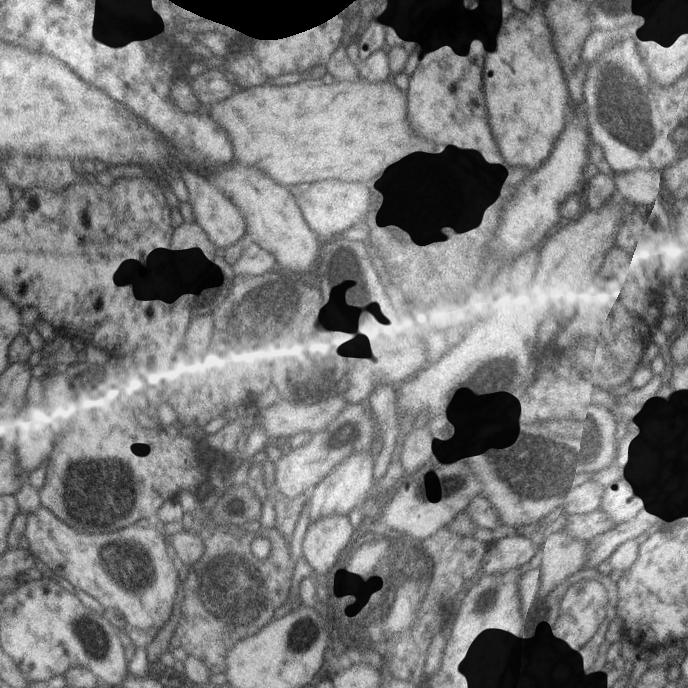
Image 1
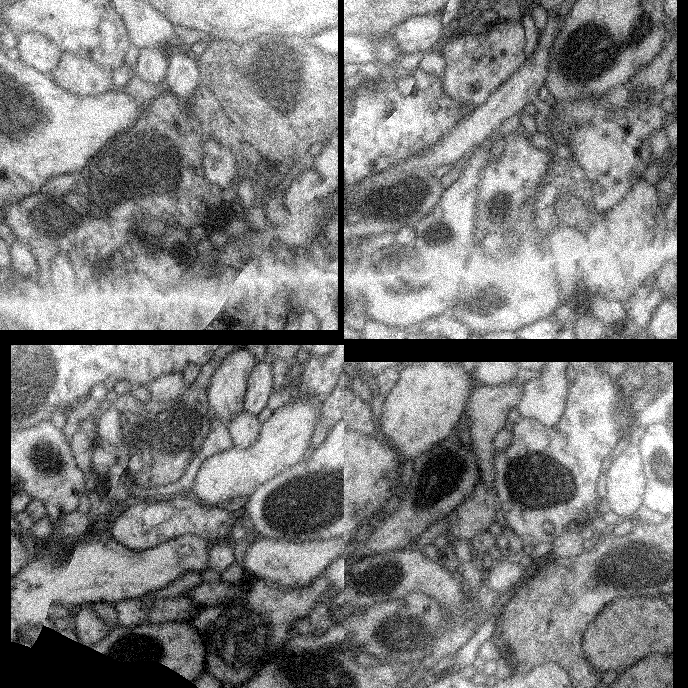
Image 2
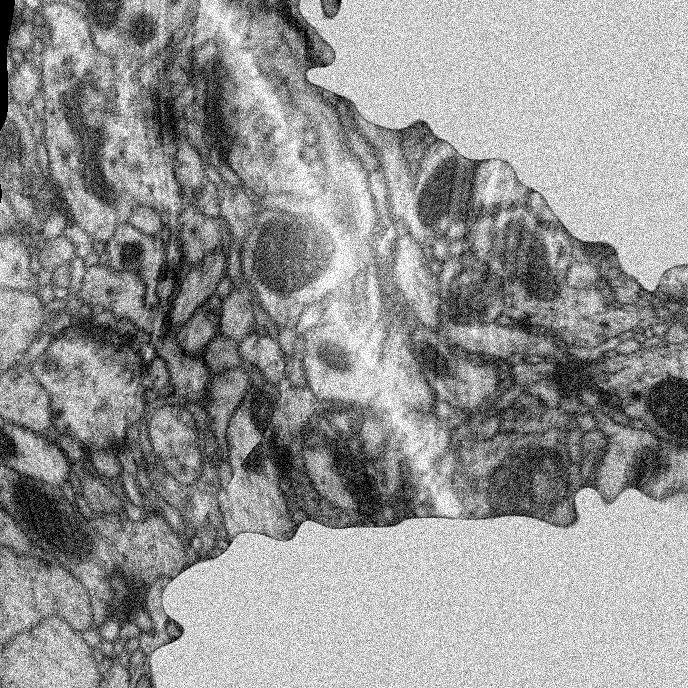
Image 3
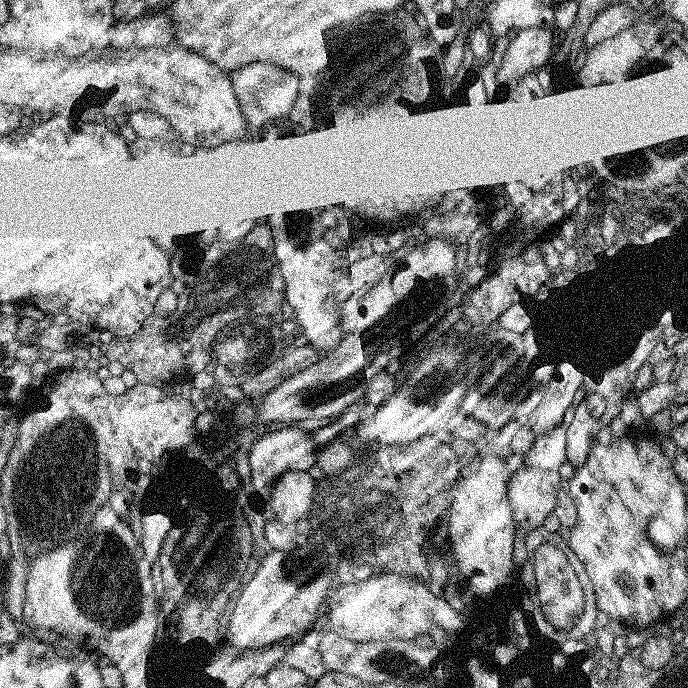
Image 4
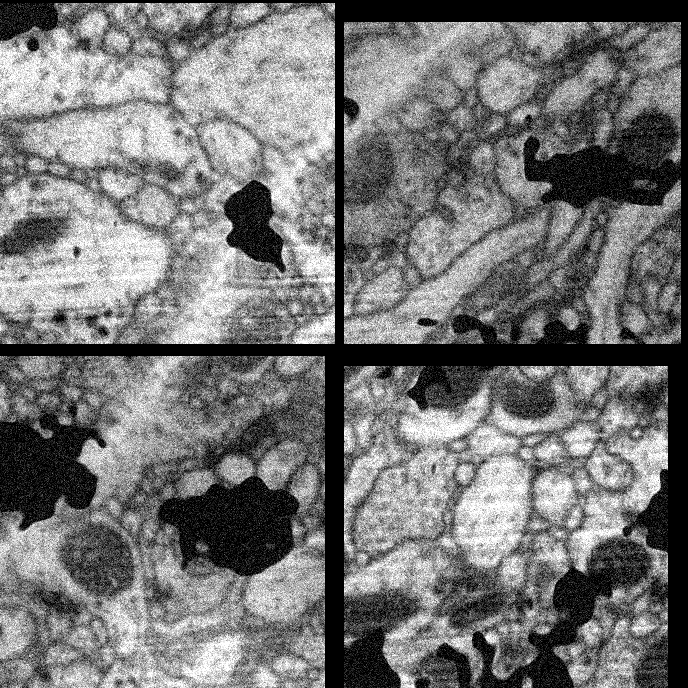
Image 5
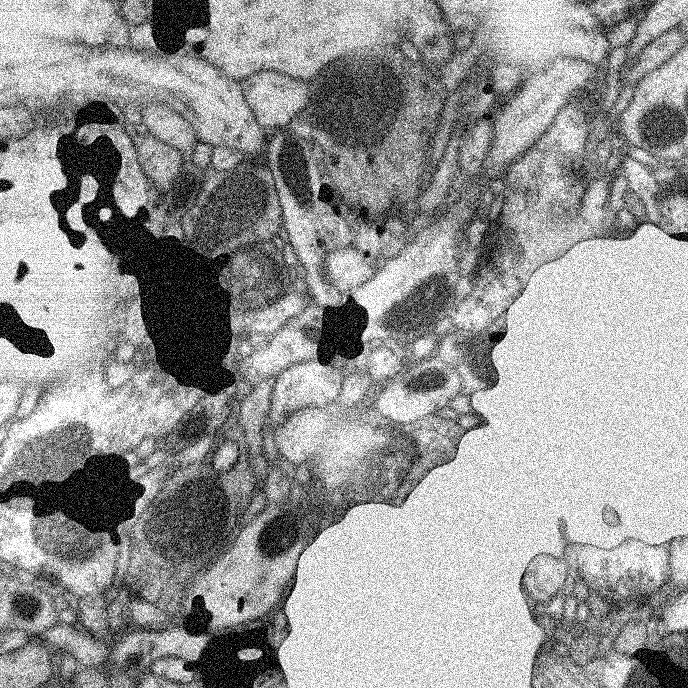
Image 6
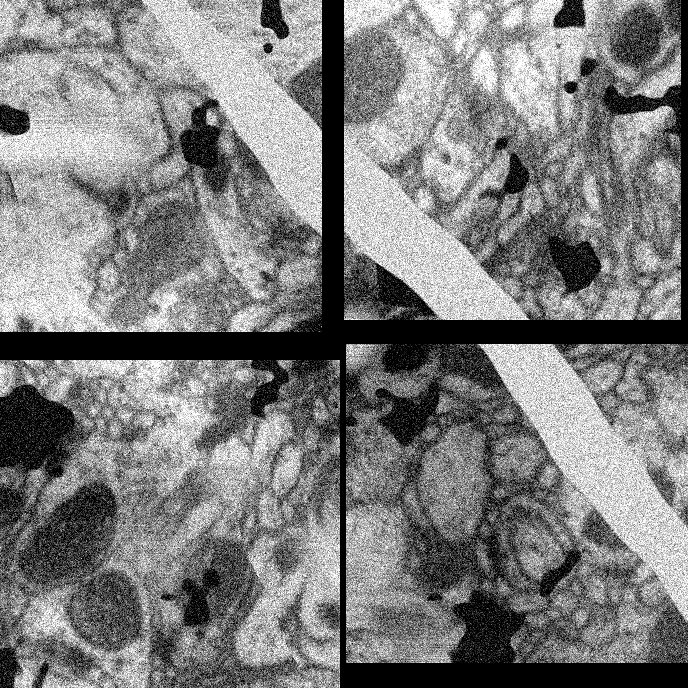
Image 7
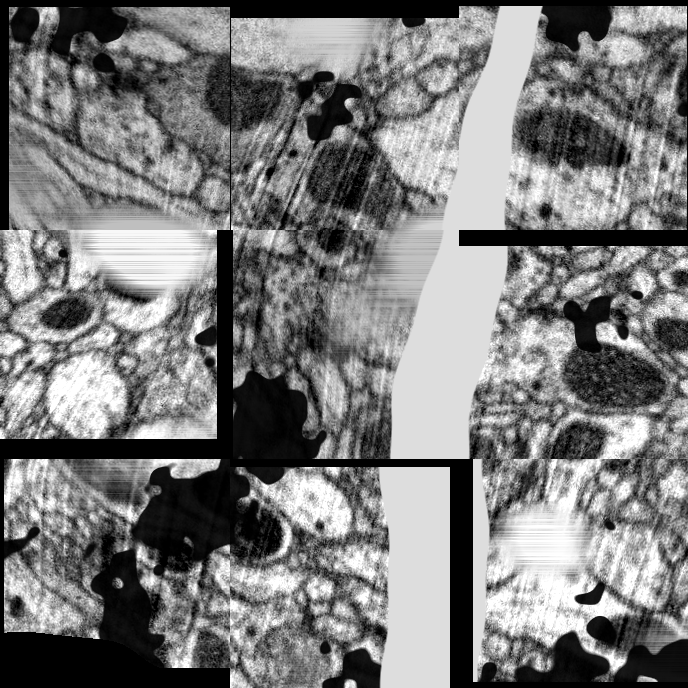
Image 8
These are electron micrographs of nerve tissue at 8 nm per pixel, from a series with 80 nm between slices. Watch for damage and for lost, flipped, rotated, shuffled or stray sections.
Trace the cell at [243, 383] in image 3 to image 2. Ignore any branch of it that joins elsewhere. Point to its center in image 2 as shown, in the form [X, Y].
[486, 411]

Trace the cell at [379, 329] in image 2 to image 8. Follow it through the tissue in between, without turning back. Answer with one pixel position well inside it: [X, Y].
[178, 382]

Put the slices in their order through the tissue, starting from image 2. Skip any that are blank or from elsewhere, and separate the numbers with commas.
2, 8, 5, 7, 4, 6, 1, 3

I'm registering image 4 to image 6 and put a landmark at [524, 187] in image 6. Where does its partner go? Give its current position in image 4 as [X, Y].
[518, 203]

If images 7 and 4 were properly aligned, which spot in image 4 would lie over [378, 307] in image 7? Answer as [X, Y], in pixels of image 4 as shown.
[434, 315]

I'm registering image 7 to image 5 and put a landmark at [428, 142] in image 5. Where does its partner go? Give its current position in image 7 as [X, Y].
[435, 50]

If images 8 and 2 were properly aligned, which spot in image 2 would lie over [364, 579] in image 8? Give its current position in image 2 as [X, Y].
[172, 540]

